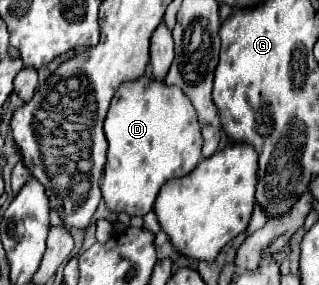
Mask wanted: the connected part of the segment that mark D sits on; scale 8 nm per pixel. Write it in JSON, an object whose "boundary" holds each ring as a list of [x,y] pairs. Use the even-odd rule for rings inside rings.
{"boundary":[[[150,77],[122,83],[118,87],[104,123],[104,131],[108,137],[108,161],[100,189],[106,207],[114,213],[128,213],[130,217],[146,215],[166,181],[186,177],[202,160],[201,125],[196,119],[196,109],[192,107],[192,103],[188,103],[184,93],[178,91],[178,87],[168,87],[166,83]]]}

